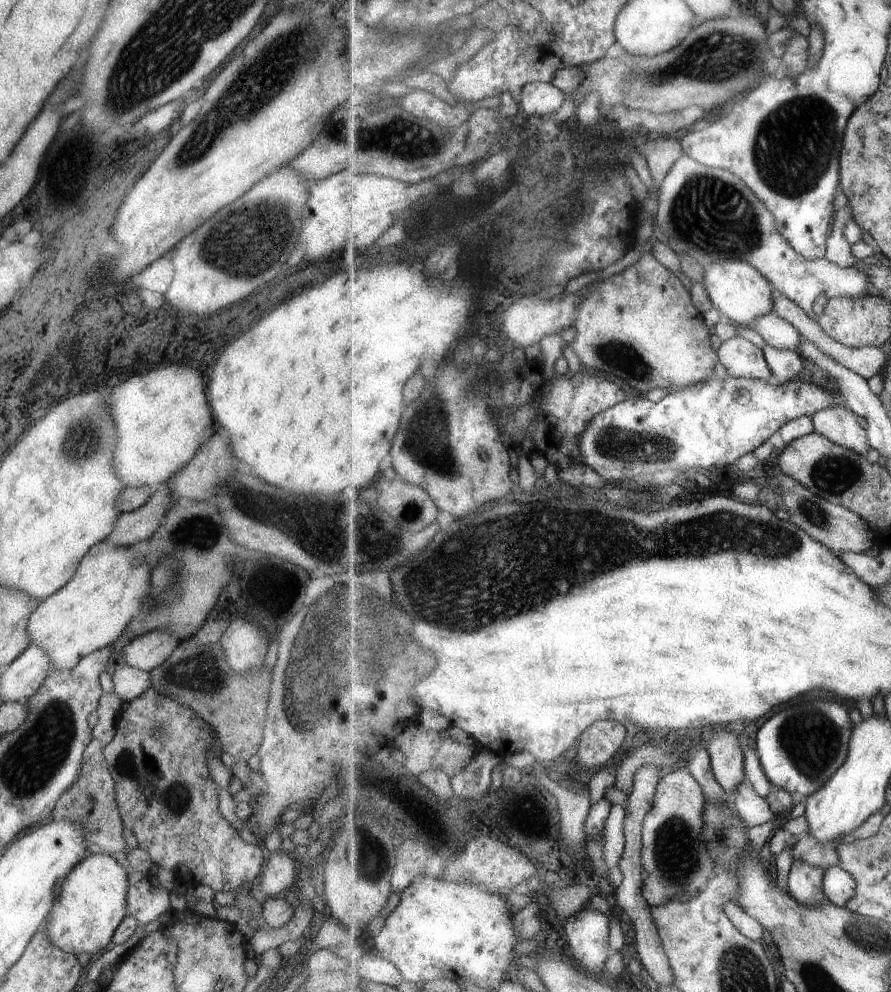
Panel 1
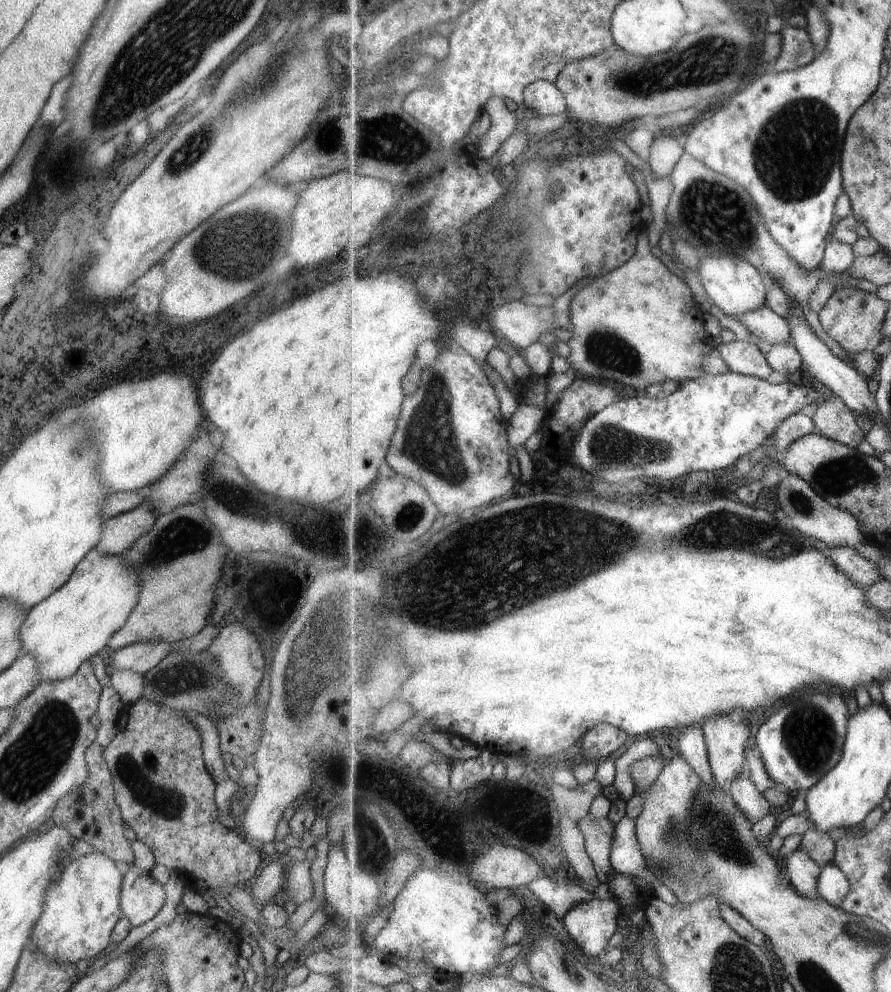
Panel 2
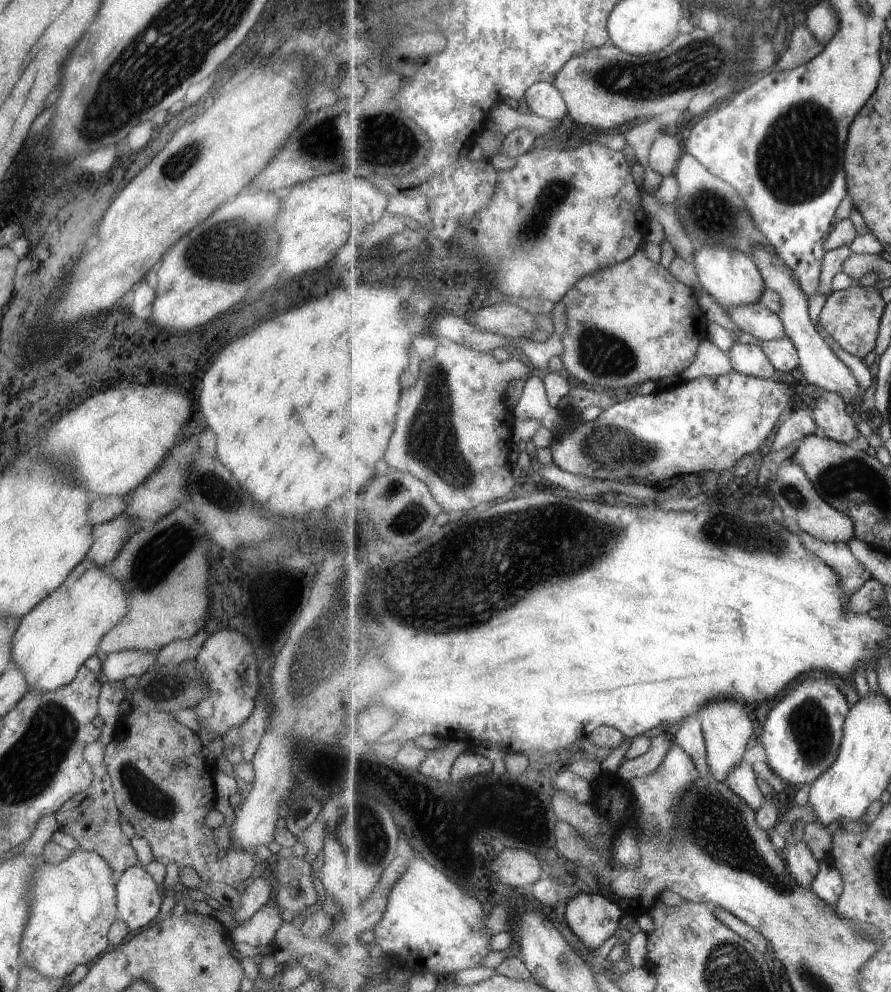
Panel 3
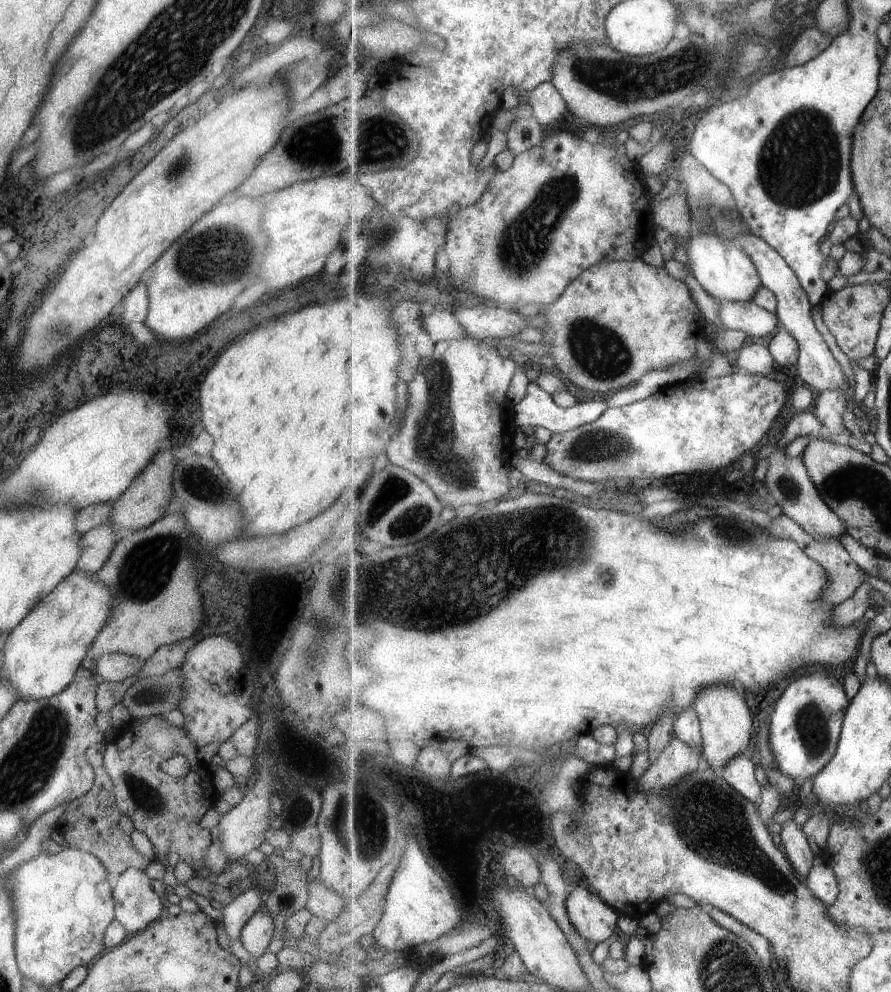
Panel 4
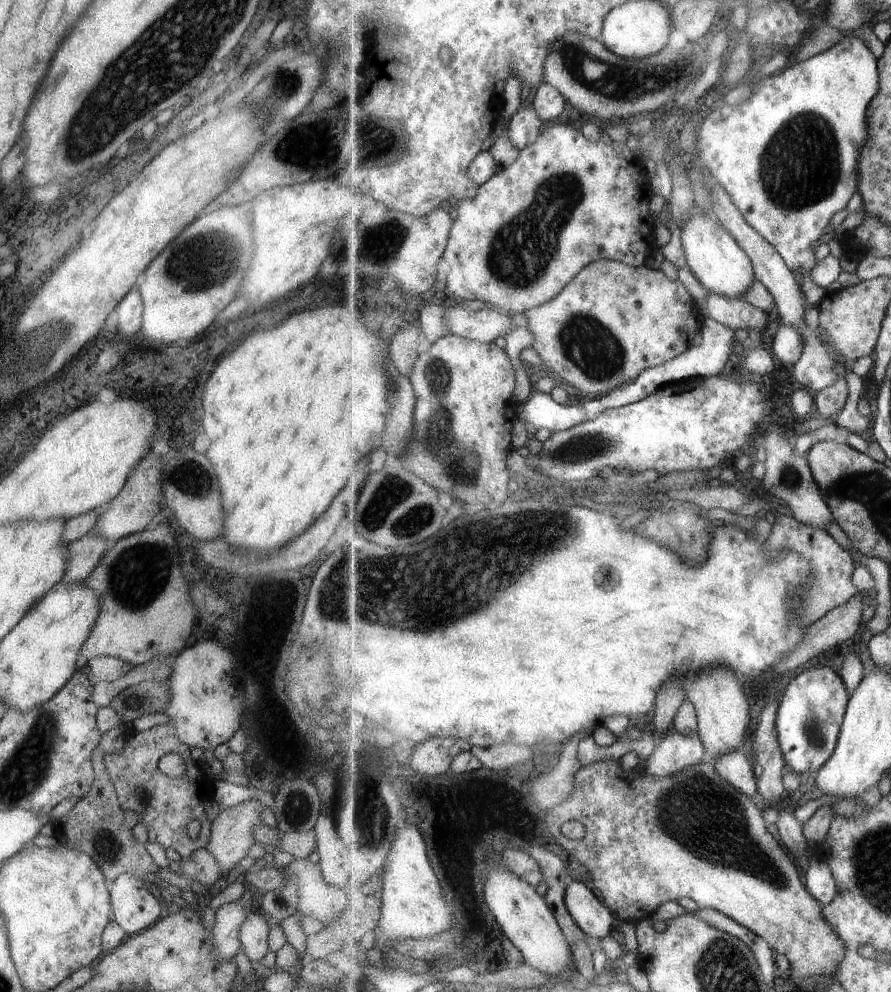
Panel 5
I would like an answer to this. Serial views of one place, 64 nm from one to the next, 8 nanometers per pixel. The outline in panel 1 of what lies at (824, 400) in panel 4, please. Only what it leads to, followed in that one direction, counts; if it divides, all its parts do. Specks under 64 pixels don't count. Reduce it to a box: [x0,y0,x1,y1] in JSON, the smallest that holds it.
[812,404,871,454]

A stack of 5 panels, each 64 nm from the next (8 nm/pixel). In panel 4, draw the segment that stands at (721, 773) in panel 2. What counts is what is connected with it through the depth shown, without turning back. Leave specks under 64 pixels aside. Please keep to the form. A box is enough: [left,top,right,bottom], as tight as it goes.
[694,685,755,774]

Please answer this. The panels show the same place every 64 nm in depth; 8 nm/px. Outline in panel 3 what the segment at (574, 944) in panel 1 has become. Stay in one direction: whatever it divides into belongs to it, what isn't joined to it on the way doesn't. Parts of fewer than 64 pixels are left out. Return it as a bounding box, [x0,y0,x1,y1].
[565,892,624,953]

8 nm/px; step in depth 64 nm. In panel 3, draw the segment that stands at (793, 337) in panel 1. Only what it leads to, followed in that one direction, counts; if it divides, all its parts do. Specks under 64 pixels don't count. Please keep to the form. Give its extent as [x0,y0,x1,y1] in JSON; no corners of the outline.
[724,303,787,341]

